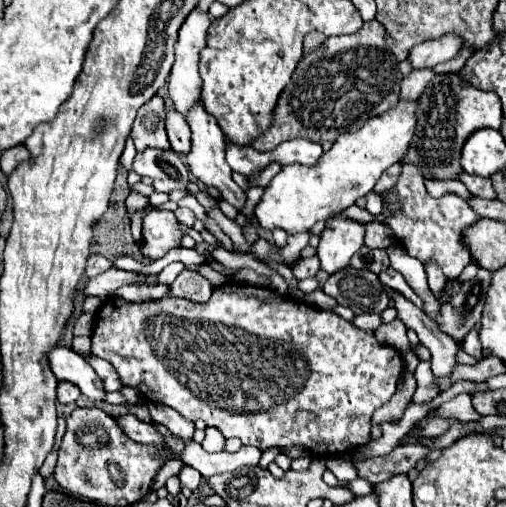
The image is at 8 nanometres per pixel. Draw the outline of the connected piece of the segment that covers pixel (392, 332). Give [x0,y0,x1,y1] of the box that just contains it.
[376,318,430,360]

